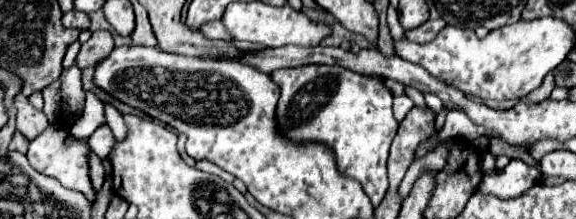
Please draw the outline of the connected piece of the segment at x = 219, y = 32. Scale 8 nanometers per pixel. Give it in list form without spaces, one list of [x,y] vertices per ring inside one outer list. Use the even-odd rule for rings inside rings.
[[[222,21],[216,23],[208,23],[208,27],[202,27],[200,33],[208,35],[208,39],[222,39],[222,41],[232,41],[232,35],[226,31]]]

